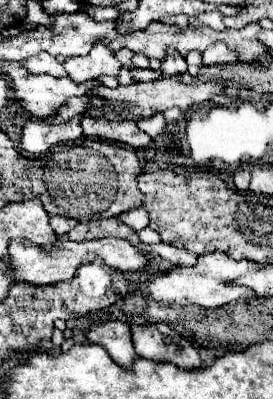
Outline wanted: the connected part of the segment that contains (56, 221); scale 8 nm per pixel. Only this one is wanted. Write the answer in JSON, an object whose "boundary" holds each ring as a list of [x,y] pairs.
{"boundary":[[[50,217],[50,221],[52,221],[52,229],[56,229],[58,237],[66,235],[76,225],[76,221],[68,219],[68,217]]]}

